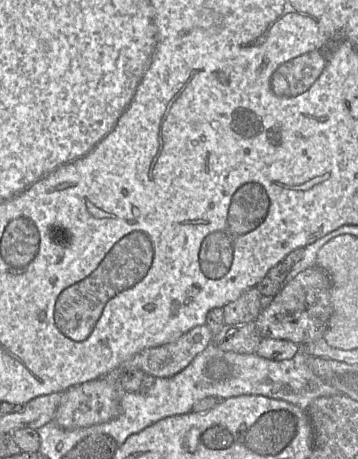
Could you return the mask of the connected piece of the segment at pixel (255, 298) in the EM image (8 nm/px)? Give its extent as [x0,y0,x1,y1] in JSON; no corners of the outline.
[223,287,261,325]

